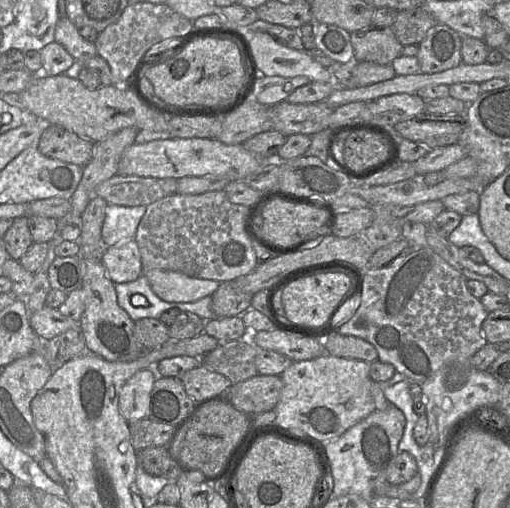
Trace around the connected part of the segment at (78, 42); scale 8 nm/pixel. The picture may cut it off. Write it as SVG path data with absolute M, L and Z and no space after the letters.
M61 17L58 20L54 42L62 45L77 62L85 63L98 55L95 44L82 38L68 17Z

